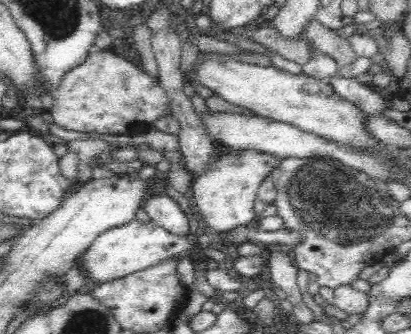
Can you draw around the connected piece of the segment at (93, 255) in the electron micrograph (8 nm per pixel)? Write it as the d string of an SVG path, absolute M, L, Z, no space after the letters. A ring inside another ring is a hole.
M142 216L125 225L108 229L96 237L89 249L81 255L78 268L83 273L88 288L121 279L123 276L141 271L141 269L153 267L167 257L182 255L187 249L191 249L194 244L193 240L193 237L187 236L179 238Z

